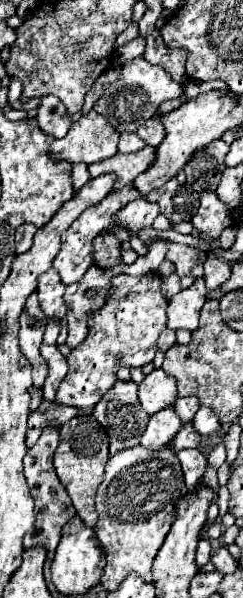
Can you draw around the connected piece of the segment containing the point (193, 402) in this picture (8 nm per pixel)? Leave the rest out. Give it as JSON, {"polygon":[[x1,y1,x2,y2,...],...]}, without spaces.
{"polygon":[[187,395,187,397,179,397,177,401,175,401,175,411,177,411,177,415,181,417,181,421,183,423,187,423,187,421,191,421,193,419,193,415,197,413,197,409,201,407,199,405,199,399,197,397,193,397,193,395]]}

